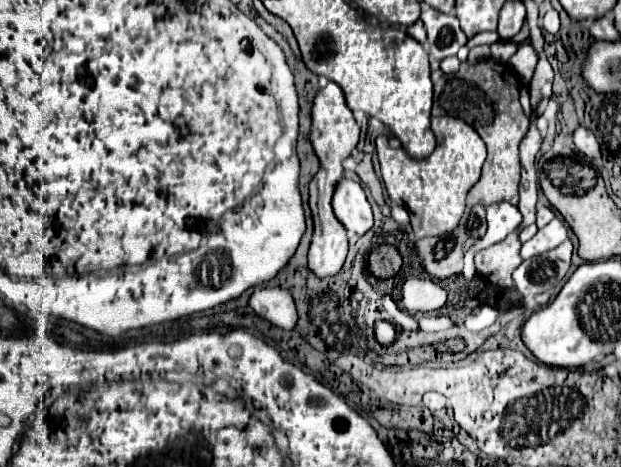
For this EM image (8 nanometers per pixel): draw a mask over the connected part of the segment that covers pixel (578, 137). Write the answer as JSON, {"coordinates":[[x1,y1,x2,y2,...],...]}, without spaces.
{"coordinates":[[578,127,574,131,574,143,576,147,580,149,580,153,584,153,588,159,600,159,602,153,600,153,600,143,596,141,596,135,586,129,586,127]]}

